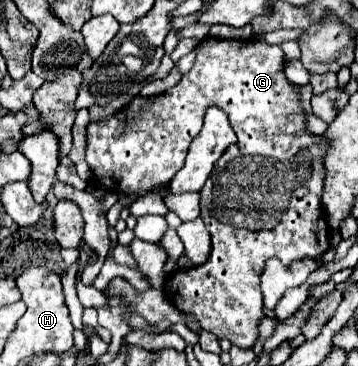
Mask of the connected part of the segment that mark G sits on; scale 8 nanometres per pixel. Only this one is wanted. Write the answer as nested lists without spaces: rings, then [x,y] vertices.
[[[205,38],[197,48],[193,68],[173,90],[153,98],[135,96],[123,110],[99,124],[91,122],[87,128],[87,162],[97,184],[109,192],[143,194],[159,184],[169,184],[183,167],[189,146],[199,134],[209,106],[217,106],[229,116],[237,142],[223,152],[201,190],[201,218],[213,238],[211,256],[203,266],[171,274],[165,282],[165,294],[181,312],[193,314],[201,322],[203,330],[213,332],[219,338],[223,336],[241,348],[251,348],[259,334],[257,324],[263,318],[259,282],[265,258],[275,256],[289,264],[301,258],[319,258],[329,250],[329,226],[319,200],[325,180],[321,162],[325,154],[325,140],[323,136],[309,136],[305,116],[297,100],[299,88],[285,78],[283,64],[285,56],[279,46],[271,46],[261,40]]]

